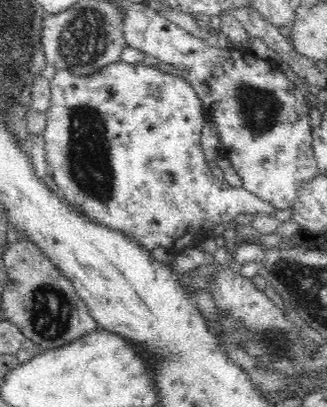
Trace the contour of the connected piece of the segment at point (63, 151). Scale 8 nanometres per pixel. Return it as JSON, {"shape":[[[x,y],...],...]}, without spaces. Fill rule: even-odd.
{"shape":[[[123,61],[108,64],[90,75],[75,75],[65,68],[57,69],[53,79],[50,81],[51,99],[47,108],[45,127],[44,150],[47,162],[47,176],[51,176],[55,182],[57,192],[61,194],[71,206],[75,207],[79,214],[87,215],[93,223],[99,223],[104,227],[113,228],[117,231],[123,231],[125,235],[135,239],[141,247],[147,250],[153,248],[165,248],[173,254],[178,254],[187,247],[197,247],[211,233],[217,224],[230,226],[231,222],[239,214],[273,214],[281,208],[275,208],[272,204],[261,200],[259,197],[251,194],[243,187],[233,187],[227,181],[218,181],[211,175],[211,163],[206,159],[203,152],[200,138],[202,128],[207,123],[203,117],[202,104],[199,97],[195,94],[193,87],[186,83],[183,77],[160,72],[156,66],[146,66],[143,63],[131,64]]]}

